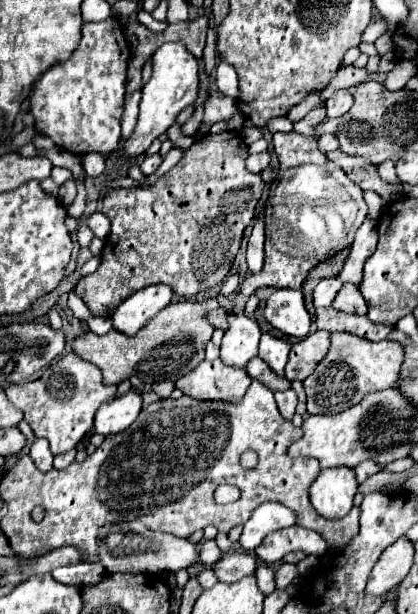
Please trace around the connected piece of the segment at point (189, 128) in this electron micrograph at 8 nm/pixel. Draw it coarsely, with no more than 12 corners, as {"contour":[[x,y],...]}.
{"contour":[[197,105],[192,117],[181,127],[193,136],[203,117],[203,105]]}

